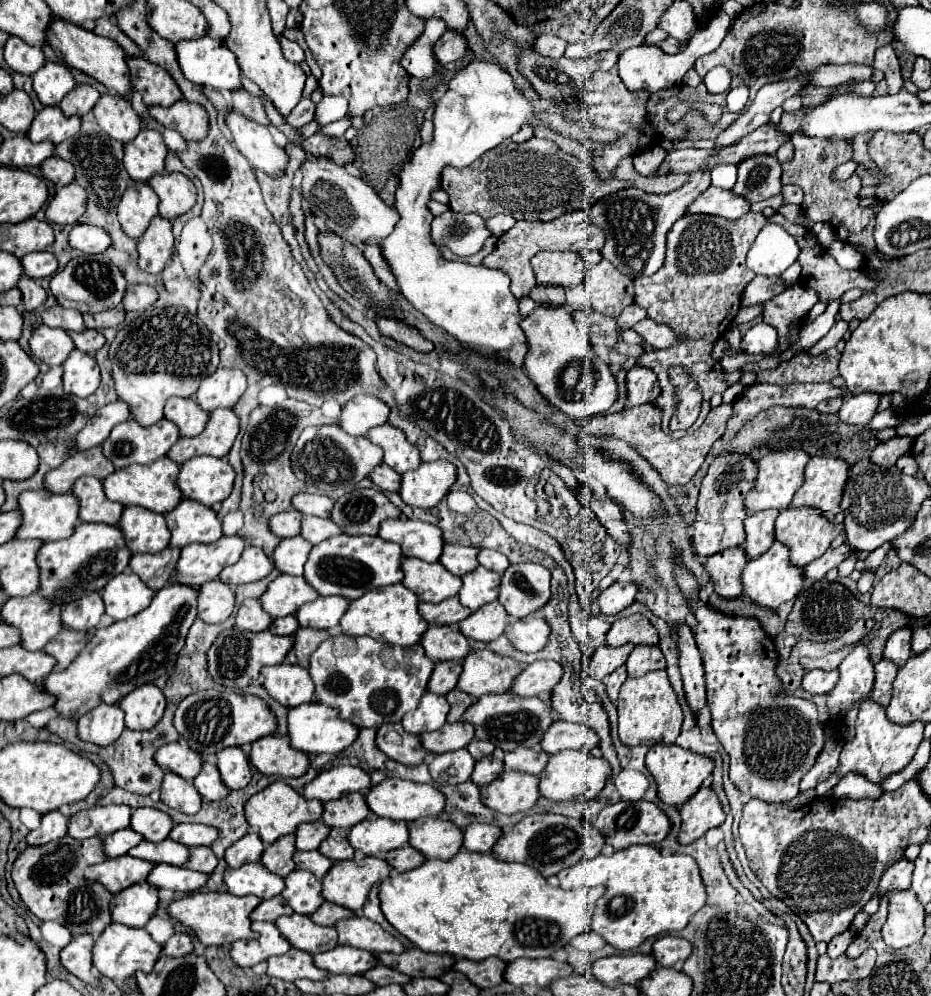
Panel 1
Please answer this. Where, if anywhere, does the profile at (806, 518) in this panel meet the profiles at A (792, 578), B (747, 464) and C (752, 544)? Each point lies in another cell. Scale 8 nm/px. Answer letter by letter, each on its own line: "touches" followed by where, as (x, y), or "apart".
A: touches (788, 554)
B: apart
C: touches (774, 526)

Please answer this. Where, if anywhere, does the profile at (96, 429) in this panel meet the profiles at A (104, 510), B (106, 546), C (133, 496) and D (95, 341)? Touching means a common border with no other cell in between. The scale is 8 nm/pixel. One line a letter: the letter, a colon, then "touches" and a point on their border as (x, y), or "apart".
A: apart
B: apart
C: apart
D: apart

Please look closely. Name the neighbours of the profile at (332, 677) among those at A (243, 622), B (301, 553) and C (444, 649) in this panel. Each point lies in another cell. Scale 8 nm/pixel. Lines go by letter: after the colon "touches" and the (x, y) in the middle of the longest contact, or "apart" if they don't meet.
A: apart
B: apart
C: touches (425, 653)

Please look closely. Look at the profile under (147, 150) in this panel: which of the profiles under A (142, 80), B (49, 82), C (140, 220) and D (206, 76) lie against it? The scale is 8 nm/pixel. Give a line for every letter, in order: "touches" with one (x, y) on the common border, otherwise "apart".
A: apart
B: apart
C: touches (139, 180)
D: apart

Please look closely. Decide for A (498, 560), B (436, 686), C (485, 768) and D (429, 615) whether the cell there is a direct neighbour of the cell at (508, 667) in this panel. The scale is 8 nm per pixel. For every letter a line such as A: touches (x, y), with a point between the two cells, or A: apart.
A: apart
B: touches (459, 674)
C: apart
D: apart

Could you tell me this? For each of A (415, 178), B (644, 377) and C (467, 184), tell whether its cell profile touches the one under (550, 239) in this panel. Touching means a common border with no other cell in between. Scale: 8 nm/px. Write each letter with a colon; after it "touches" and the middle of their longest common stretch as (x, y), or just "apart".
A: touches (507, 275)
B: apart
C: touches (551, 219)

